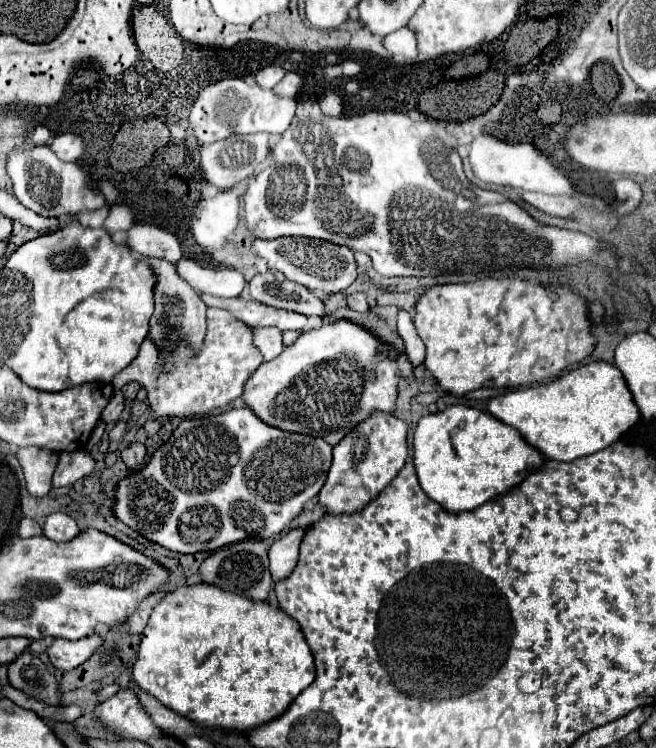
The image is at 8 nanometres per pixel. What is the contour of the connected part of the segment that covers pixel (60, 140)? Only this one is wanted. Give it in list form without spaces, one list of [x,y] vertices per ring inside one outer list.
[[[60,134],[60,136],[56,136],[54,142],[50,144],[50,148],[64,162],[76,162],[84,152],[82,138],[76,136],[76,134]]]

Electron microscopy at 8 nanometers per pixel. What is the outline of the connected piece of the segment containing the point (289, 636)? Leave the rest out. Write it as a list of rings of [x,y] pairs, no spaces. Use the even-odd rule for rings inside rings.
[[[196,584],[166,594],[152,610],[142,632],[132,678],[166,708],[200,726],[246,732],[284,714],[294,698],[314,682],[316,668],[300,626],[282,610],[270,604],[254,604],[210,584]]]

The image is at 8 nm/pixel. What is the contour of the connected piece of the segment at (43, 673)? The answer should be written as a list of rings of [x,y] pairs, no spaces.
[[[24,650],[12,664],[8,664],[8,678],[14,688],[28,696],[48,704],[58,704],[58,684],[52,672],[48,672],[46,664],[30,650]]]

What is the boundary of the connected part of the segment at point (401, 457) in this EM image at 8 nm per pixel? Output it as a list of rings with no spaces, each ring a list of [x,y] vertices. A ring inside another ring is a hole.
[[[370,416],[366,424],[360,424],[342,440],[342,444],[334,446],[334,460],[328,472],[326,484],[318,494],[320,506],[326,510],[326,516],[342,516],[354,514],[366,508],[400,472],[408,458],[406,444],[406,424],[396,416]]]

